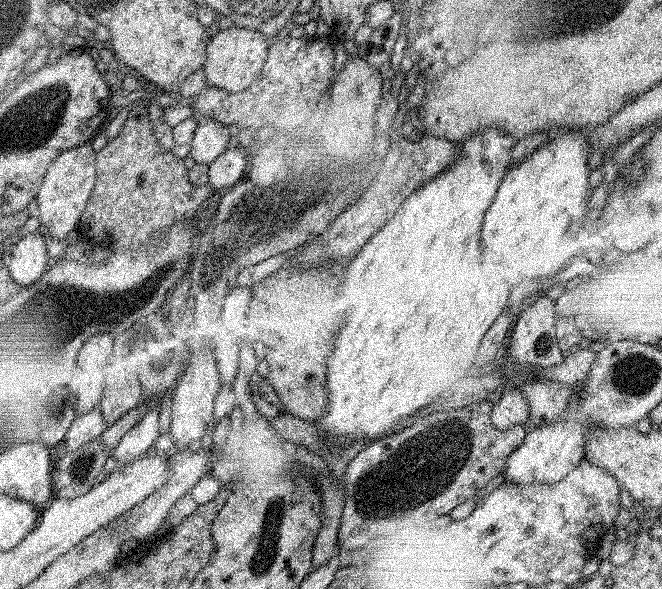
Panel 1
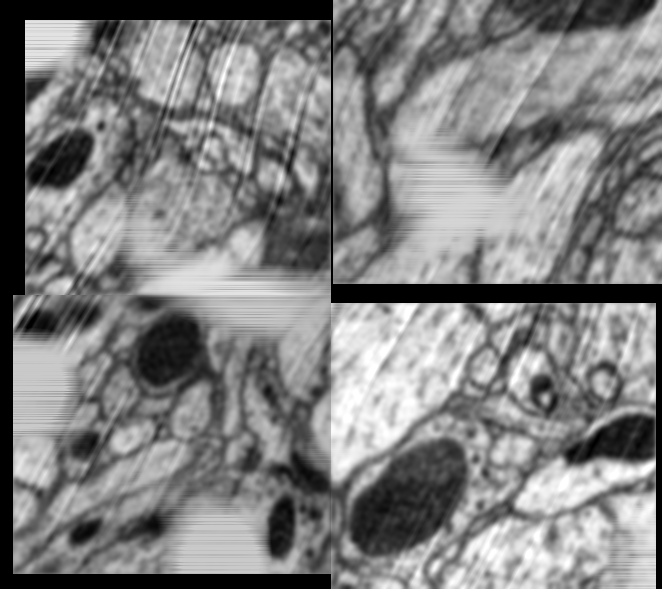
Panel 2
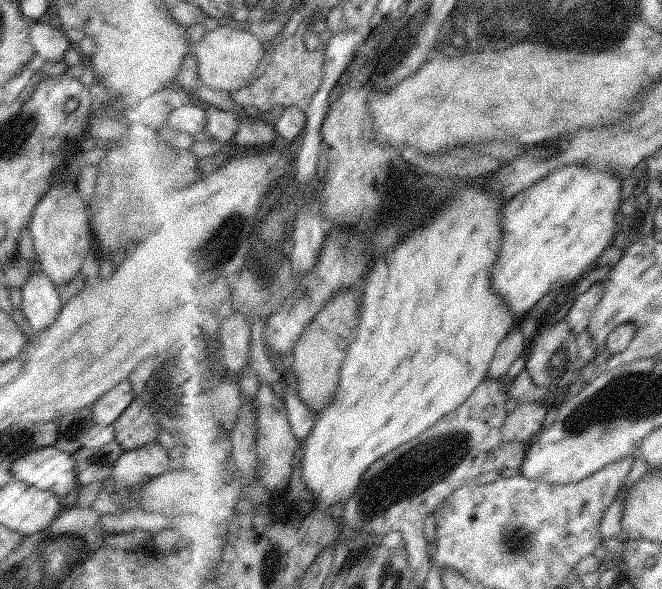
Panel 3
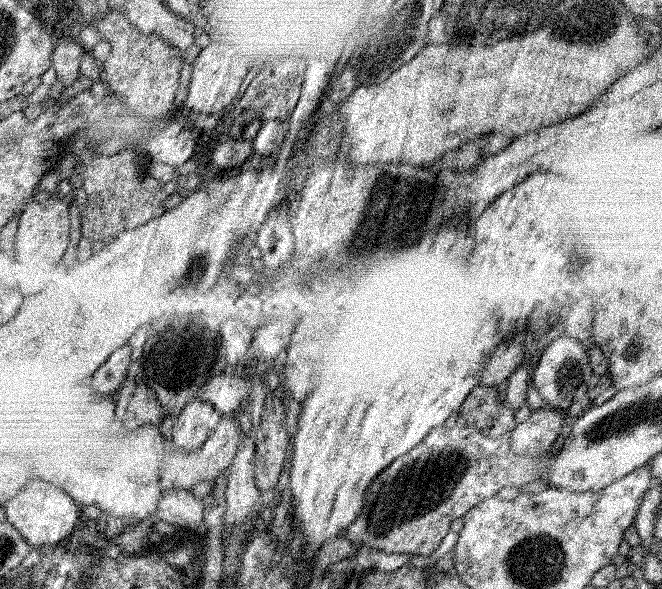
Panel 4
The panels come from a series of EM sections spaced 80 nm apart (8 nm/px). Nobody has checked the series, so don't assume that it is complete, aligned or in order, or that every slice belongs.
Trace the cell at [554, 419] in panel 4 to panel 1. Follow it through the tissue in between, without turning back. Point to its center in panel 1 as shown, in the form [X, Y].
[511, 410]

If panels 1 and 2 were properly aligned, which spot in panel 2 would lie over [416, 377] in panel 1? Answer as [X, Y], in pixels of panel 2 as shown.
[402, 377]

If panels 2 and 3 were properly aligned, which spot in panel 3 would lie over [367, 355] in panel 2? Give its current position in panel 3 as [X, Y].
[405, 358]

